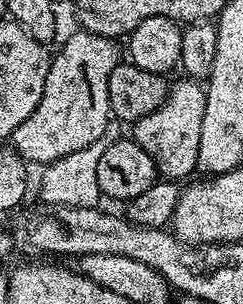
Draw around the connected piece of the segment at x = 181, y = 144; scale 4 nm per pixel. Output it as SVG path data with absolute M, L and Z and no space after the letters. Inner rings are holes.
M183 80L187 82L179 82L170 87L167 92L167 101L163 103L161 108L157 108L157 112L149 112L149 116L145 116L140 122L134 123L133 140L141 148L145 148L145 152L149 152L149 156L153 160L156 171L164 179L167 180L187 180L192 177L191 173L196 173L199 161L197 160L197 152L201 148L201 120L205 116L205 104L207 103L207 91L202 85L199 86L198 81Z

